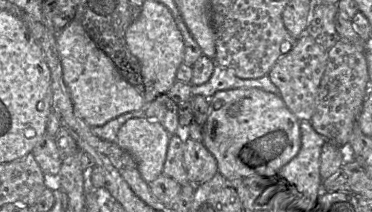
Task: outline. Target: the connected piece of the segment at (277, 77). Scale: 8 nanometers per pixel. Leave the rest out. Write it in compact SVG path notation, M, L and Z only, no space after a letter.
M303 34L294 47L272 67L268 76L278 88L286 107L299 121L310 121L316 107L319 85L327 64L327 51Z

